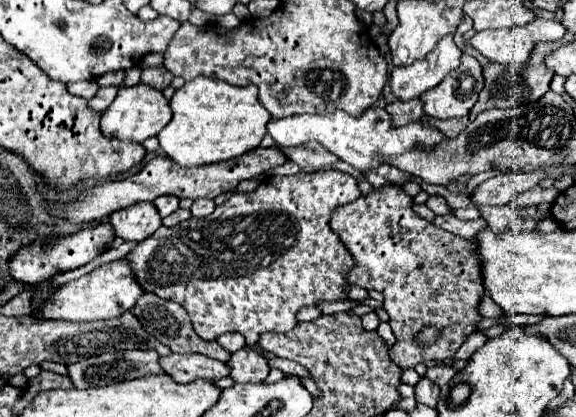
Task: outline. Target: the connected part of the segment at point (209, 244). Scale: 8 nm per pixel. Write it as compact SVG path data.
M340 170L300 172L294 176L268 176L264 182L260 182L260 186L254 192L248 192L248 194L236 192L228 202L224 202L222 206L216 206L216 210L206 218L190 218L184 224L178 224L174 228L160 226L150 238L140 242L136 246L136 250L132 250L126 258L132 262L136 278L140 282L140 286L144 288L144 292L154 292L156 296L166 298L166 300L174 300L186 308L186 312L190 314L190 320L194 324L194 330L200 334L200 338L214 340L224 332L240 332L246 338L246 344L252 346L258 342L258 338L264 332L290 332L296 326L296 312L300 308L312 306L318 300L342 300L342 298L346 298L344 290L342 290L342 286L348 284L344 274L350 270L350 266L354 266L354 260L350 258L350 252L346 250L346 246L342 244L338 234L334 234L334 230L330 228L330 218L338 206L356 200L356 194L358 194L356 178L352 178L350 174L340 172Z

